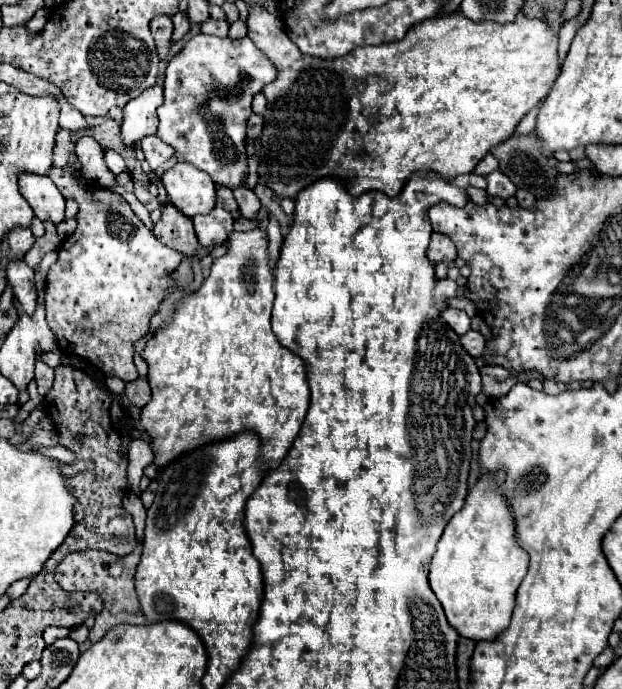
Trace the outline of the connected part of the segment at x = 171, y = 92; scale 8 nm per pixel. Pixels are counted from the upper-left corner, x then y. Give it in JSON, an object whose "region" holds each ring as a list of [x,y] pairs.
{"region":[[[198,34],[192,36],[182,52],[174,56],[166,68],[164,80],[164,104],[158,108],[158,138],[170,144],[176,150],[178,162],[190,162],[196,168],[208,172],[214,182],[236,188],[242,184],[244,172],[248,168],[246,156],[246,120],[252,114],[252,98],[266,84],[276,78],[274,64],[254,46],[254,42],[246,36],[242,40],[216,38]]]}

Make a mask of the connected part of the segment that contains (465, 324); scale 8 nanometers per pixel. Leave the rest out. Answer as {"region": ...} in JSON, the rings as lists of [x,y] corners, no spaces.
{"region":[[[446,308],[446,310],[442,310],[440,316],[446,320],[446,324],[448,324],[458,336],[462,336],[462,334],[466,334],[466,332],[470,330],[470,318],[466,316],[464,310]]]}

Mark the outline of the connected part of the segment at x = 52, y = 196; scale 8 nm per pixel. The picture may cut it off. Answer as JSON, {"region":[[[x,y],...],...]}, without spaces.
{"region":[[[20,174],[20,194],[26,198],[38,220],[54,226],[64,220],[64,196],[48,176]]]}

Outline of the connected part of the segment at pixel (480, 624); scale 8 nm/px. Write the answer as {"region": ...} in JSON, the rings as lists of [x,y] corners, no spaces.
{"region":[[[504,474],[484,476],[470,490],[464,508],[448,522],[430,564],[430,586],[440,600],[448,624],[462,636],[496,640],[508,626],[516,602],[516,590],[526,576],[526,552],[514,540],[510,504],[498,490]]]}

